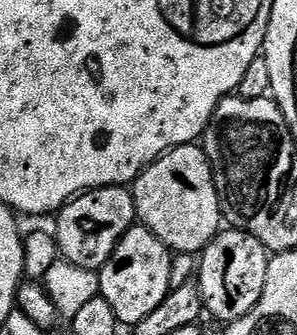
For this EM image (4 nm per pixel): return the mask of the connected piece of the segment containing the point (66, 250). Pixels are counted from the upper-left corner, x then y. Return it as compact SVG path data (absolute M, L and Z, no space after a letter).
M110 185L107 189L79 193L73 201L62 206L56 220L59 254L76 267L97 271L104 263L108 263L120 239L136 223L133 192L126 187Z

